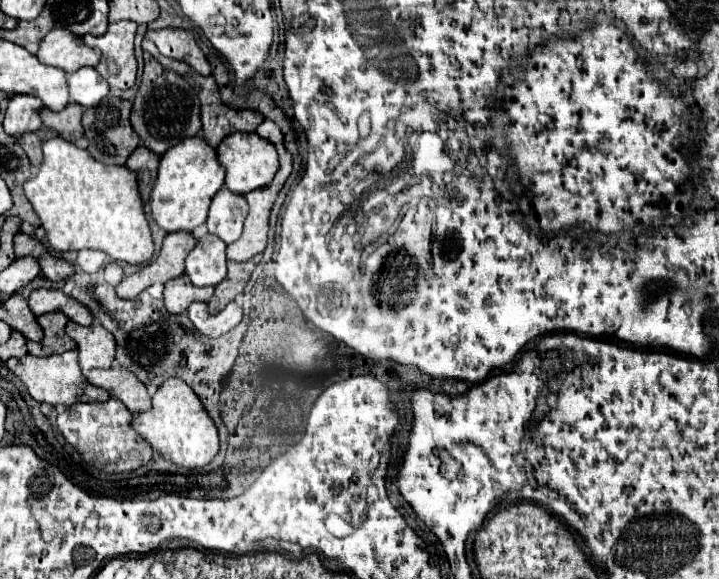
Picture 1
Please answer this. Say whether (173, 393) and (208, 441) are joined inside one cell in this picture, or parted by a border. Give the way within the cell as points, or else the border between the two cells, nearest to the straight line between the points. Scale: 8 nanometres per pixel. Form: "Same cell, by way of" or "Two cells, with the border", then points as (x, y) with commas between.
Same cell, by way of (176, 421), (189, 443)

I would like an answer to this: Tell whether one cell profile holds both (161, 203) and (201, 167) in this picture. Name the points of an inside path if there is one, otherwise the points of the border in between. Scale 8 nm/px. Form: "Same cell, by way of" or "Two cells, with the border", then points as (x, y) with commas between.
Same cell, by way of (172, 206), (186, 187)

